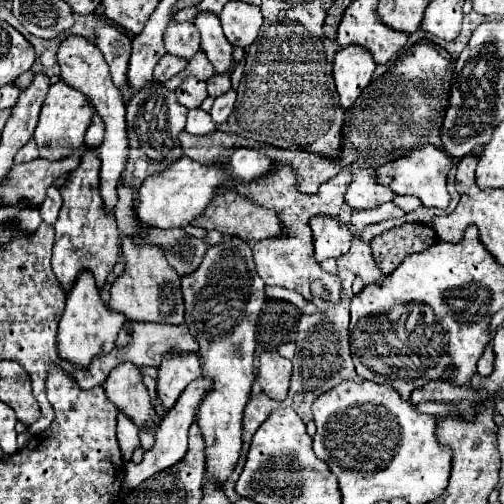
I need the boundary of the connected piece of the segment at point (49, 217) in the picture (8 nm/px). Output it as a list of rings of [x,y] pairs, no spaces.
[[[51,184],[49,190],[47,190],[45,202],[39,206],[39,212],[41,212],[41,218],[43,218],[45,224],[55,224],[57,222],[61,202],[63,200],[61,200],[61,194],[59,194],[59,186],[57,184]]]

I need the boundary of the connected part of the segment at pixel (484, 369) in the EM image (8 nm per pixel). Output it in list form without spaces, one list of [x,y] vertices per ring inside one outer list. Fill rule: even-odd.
[[[487,346],[485,348],[485,352],[481,354],[481,358],[479,358],[479,362],[477,362],[477,374],[479,376],[491,376],[491,372],[493,372],[493,350],[491,350],[491,346]]]

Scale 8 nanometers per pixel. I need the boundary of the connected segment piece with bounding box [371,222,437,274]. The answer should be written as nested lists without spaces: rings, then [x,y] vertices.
[[[405,222],[401,228],[391,228],[371,240],[373,258],[379,262],[383,274],[391,274],[405,256],[423,252],[437,242],[437,234],[425,224]]]

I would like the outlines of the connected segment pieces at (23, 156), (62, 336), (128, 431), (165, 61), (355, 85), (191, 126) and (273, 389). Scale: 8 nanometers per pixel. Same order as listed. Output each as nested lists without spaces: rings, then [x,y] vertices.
[[[31,140],[29,144],[25,144],[25,148],[21,148],[21,150],[17,152],[15,162],[21,164],[21,162],[31,162],[31,160],[35,160],[35,158],[39,158],[39,152],[37,152],[37,146],[35,146],[35,140]]]
[[[83,272],[77,278],[77,284],[71,288],[67,296],[65,312],[59,320],[59,332],[57,332],[57,354],[61,360],[73,364],[75,368],[89,368],[93,358],[99,354],[107,354],[115,348],[115,338],[123,326],[125,318],[117,316],[117,312],[109,312],[109,308],[103,304],[93,276],[89,272]]]
[[[119,414],[117,440],[119,440],[119,448],[121,448],[123,462],[129,462],[133,450],[139,448],[141,442],[139,442],[139,430],[137,430],[137,426],[125,414]]]
[[[165,54],[155,66],[155,80],[157,82],[167,82],[171,76],[179,74],[181,70],[185,70],[185,66],[187,66],[185,58],[179,58],[179,56],[173,56],[173,54]]]
[[[347,46],[335,54],[333,78],[339,92],[339,104],[349,108],[371,82],[375,60],[367,48]]]
[[[197,108],[197,110],[189,110],[185,130],[187,130],[189,134],[195,134],[195,136],[205,136],[205,134],[215,132],[217,126],[215,126],[215,122],[211,120],[209,112]]]
[[[263,352],[259,356],[259,384],[271,400],[285,400],[291,380],[291,360],[279,352]]]

